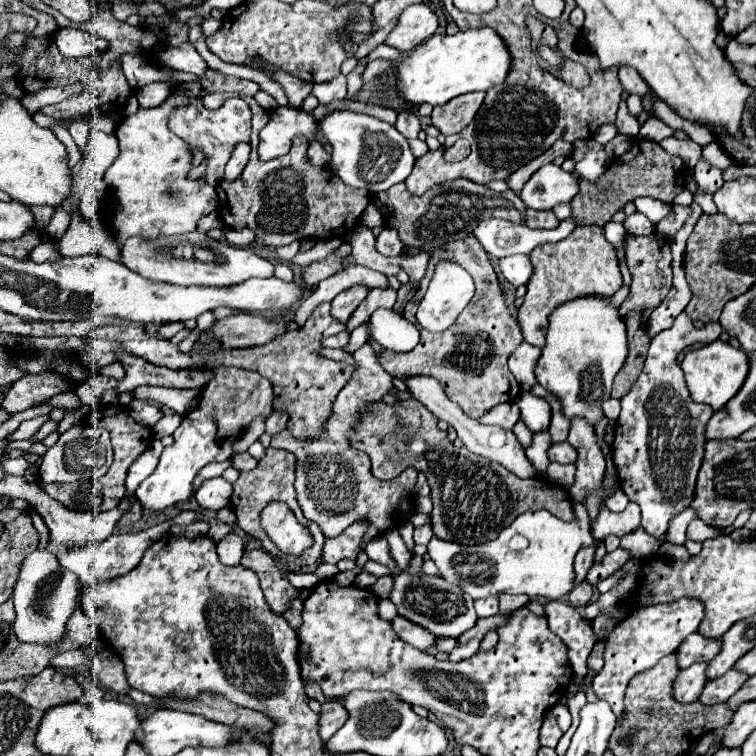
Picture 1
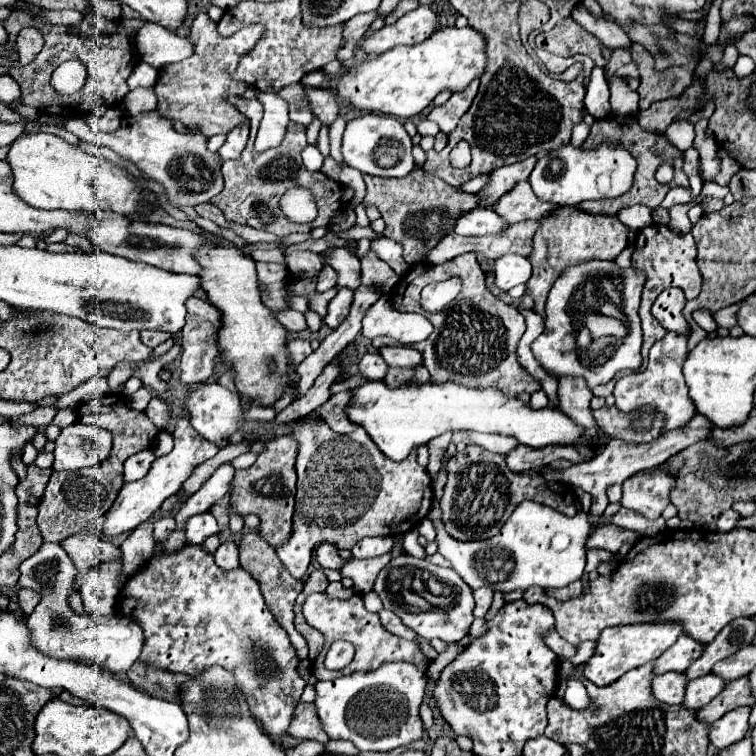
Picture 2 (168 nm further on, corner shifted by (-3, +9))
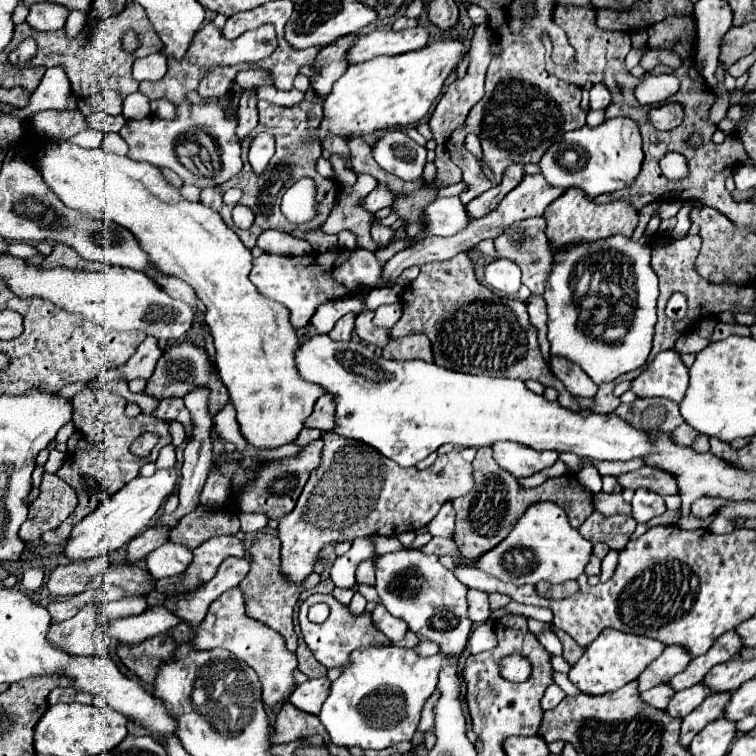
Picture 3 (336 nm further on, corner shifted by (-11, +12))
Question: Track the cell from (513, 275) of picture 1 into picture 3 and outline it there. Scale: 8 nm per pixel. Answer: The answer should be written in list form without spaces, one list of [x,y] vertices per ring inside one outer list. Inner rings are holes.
[[[499,258],[485,268],[485,284],[507,296],[515,296],[521,288],[521,272],[513,260]]]

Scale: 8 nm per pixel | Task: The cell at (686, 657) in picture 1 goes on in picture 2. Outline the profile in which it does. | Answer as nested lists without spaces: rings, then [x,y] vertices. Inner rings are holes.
[[[681,635],[673,647],[669,647],[661,657],[655,659],[653,663],[653,675],[663,675],[667,671],[677,671],[683,673],[699,655],[703,653],[701,643],[695,643],[689,635]]]

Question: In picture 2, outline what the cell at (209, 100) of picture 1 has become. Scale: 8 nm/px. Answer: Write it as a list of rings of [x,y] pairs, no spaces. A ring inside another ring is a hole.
[[[229,97],[231,103],[235,103],[235,107],[239,111],[243,111],[243,115],[251,121],[251,137],[247,147],[243,149],[241,157],[237,161],[225,161],[223,163],[223,177],[225,177],[225,189],[213,197],[209,203],[217,205],[225,219],[231,223],[241,223],[241,225],[249,225],[253,229],[263,229],[263,231],[271,231],[275,235],[291,235],[291,233],[309,233],[315,227],[327,227],[329,219],[339,211],[341,207],[341,197],[343,197],[343,185],[329,179],[323,173],[309,173],[303,163],[301,163],[301,151],[307,147],[307,139],[305,139],[305,127],[297,125],[297,123],[289,123],[287,125],[287,133],[285,139],[279,147],[275,149],[267,149],[263,153],[253,151],[253,141],[261,123],[261,113],[263,107],[257,99],[237,99],[237,97]],[[293,185],[303,185],[307,189],[313,191],[317,207],[319,207],[319,215],[315,221],[307,223],[307,225],[293,225],[289,223],[283,213],[279,211],[279,199],[281,195],[293,187]]]

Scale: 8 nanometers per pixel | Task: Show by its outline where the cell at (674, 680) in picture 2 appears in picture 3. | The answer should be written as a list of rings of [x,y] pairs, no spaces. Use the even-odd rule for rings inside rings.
[[[659,684],[659,686],[641,694],[643,702],[647,702],[655,708],[667,708],[667,704],[671,702],[671,696],[675,696],[675,690],[669,684]]]

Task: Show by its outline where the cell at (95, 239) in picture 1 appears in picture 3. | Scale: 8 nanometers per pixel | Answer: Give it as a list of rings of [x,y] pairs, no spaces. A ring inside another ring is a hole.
[[[13,242],[9,248],[7,248],[9,254],[13,256],[21,256],[21,258],[29,258],[29,256],[35,256],[37,254],[37,248],[33,244],[27,244],[27,242]]]

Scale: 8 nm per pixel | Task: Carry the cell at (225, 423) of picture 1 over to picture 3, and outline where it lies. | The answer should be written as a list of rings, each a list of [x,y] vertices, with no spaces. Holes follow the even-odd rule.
[[[175,466],[157,470],[151,478],[137,476],[135,480],[127,482],[123,490],[119,490],[117,494],[101,502],[97,510],[91,512],[91,516],[75,524],[71,538],[65,546],[65,554],[73,560],[87,560],[87,558],[97,558],[121,548],[151,524],[153,516],[161,508],[161,502],[165,502],[175,492],[177,484],[179,484],[179,474]]]

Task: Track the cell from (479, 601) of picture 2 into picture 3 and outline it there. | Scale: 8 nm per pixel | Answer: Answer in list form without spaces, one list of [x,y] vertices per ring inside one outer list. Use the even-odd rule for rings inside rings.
[[[469,590],[467,602],[469,602],[469,618],[471,618],[475,624],[481,624],[481,622],[485,622],[485,620],[491,616],[489,592]]]

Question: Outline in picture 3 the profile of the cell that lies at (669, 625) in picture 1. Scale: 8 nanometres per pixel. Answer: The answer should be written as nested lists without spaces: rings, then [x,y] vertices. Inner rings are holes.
[[[603,630],[595,642],[587,646],[587,652],[571,666],[569,680],[585,694],[605,694],[611,690],[621,688],[623,684],[635,680],[651,660],[655,660],[663,652],[665,644],[659,644],[659,640],[649,640],[649,636],[635,636],[625,634],[619,630]]]

